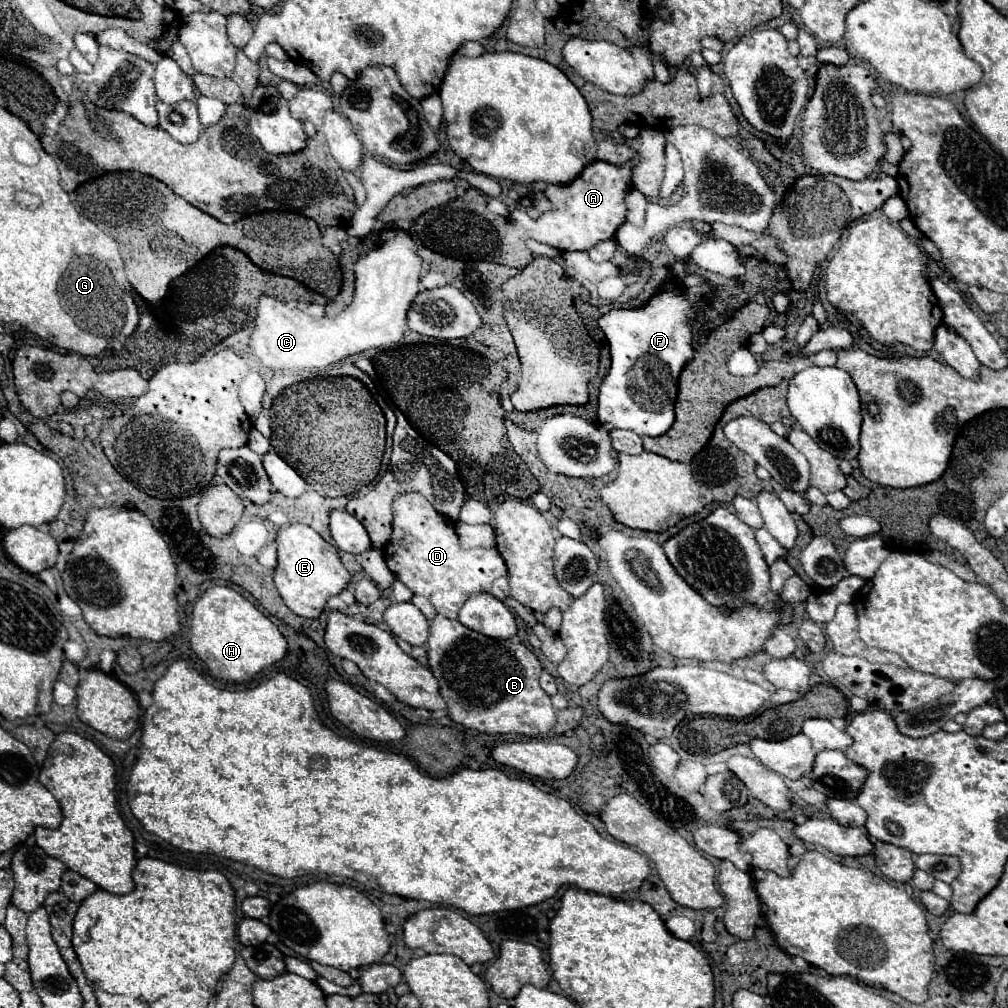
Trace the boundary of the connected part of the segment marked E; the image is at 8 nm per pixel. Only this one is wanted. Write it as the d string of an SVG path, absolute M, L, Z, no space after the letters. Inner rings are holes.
M291 524L277 534L277 568L273 572L275 586L285 606L301 618L317 618L327 600L349 582L349 572L341 564L335 546L325 542L313 528L305 524Z

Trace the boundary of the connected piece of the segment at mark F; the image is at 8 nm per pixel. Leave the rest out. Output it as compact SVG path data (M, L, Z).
M681 262L673 264L673 274L679 278L685 290L681 290L675 284L665 284L665 288L657 296L653 296L647 302L647 306L637 310L611 310L609 314L599 318L599 326L609 340L609 352L611 352L611 370L603 378L599 386L599 394L597 394L597 418L605 430L625 428L625 430L633 430L639 436L661 436L675 422L673 406L677 396L677 378L681 368L693 356L691 322L699 310L697 298L701 296L701 290L703 290L703 280L697 276L685 276L683 270L685 266Z

